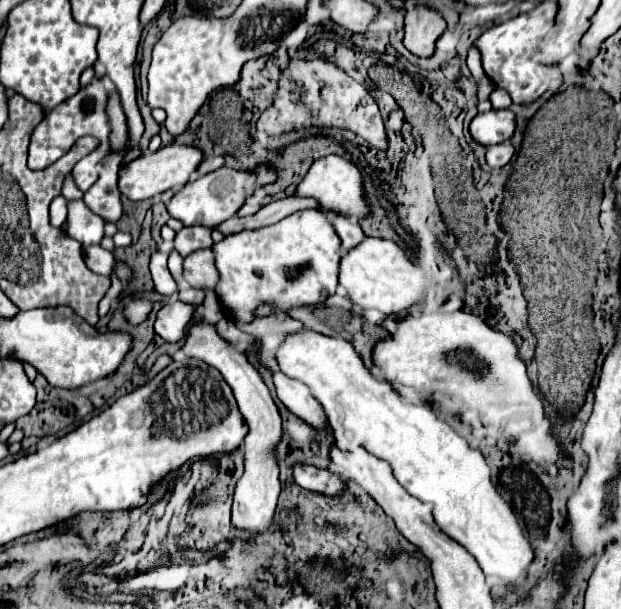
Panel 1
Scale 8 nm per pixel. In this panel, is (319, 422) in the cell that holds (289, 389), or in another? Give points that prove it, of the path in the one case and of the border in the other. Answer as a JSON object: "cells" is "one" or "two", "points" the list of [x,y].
{"cells":"one","points":[[303,406]]}

